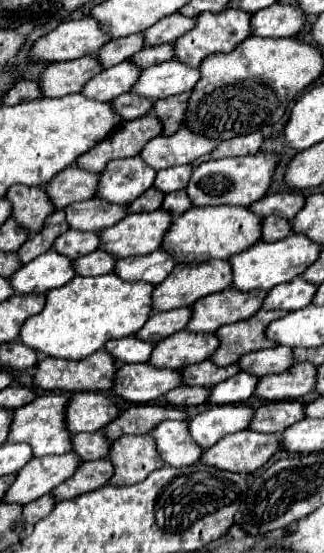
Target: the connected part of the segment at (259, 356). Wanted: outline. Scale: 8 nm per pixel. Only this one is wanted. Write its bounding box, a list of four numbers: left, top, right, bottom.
[239,345,295,375]

